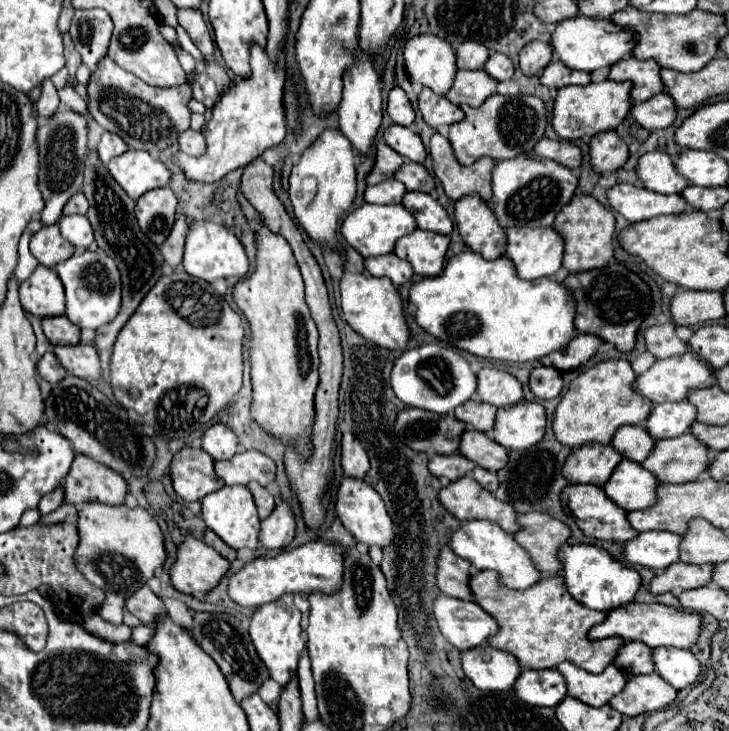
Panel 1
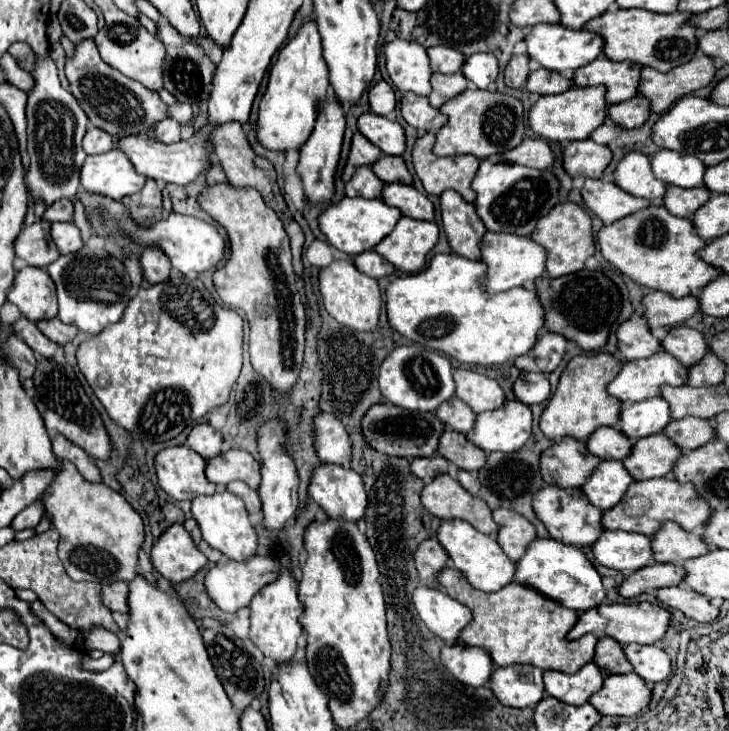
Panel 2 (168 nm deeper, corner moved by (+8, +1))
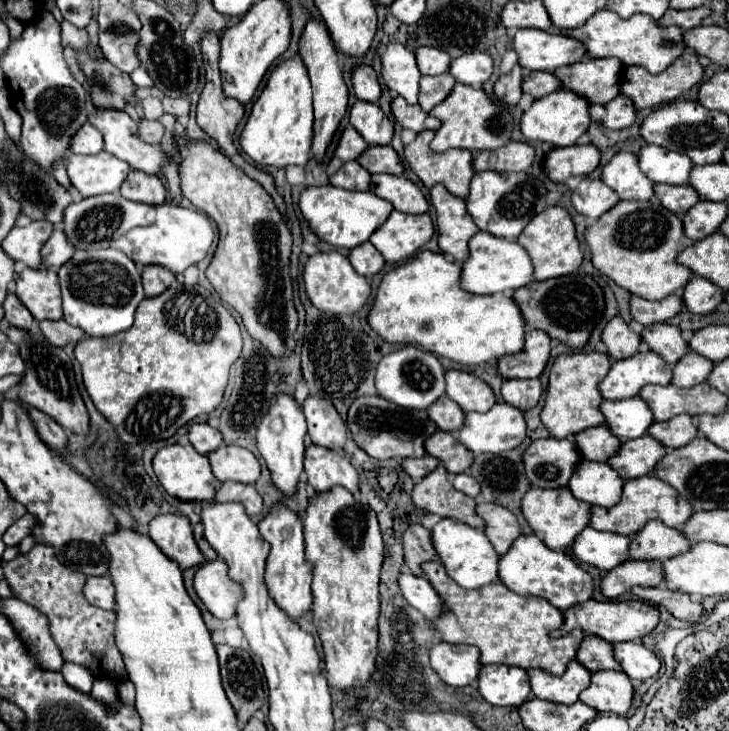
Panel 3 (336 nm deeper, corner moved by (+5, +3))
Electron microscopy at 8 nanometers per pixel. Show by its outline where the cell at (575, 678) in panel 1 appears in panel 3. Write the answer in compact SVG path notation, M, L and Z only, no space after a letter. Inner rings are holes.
M571 661L561 677L543 673L543 669L529 669L527 673L531 689L539 699L565 705L575 703L579 699L579 693L587 689L587 685L591 685L591 673L583 665L579 665L579 661Z

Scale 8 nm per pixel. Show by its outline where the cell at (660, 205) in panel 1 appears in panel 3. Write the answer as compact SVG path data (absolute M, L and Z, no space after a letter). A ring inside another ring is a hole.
M583 177L573 191L571 201L579 213L583 213L591 221L597 221L597 217L601 217L603 213L607 213L607 209L619 203L619 195L613 193L613 189L607 189L603 181Z

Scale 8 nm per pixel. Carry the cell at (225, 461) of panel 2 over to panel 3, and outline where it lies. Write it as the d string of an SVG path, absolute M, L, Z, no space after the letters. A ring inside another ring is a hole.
M221 445L209 455L213 475L219 481L239 481L239 483L255 483L261 475L259 459L243 447Z

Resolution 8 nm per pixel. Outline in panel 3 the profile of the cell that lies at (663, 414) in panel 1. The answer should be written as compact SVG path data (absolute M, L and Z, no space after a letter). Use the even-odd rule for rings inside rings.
M631 397L623 401L603 401L601 411L607 419L607 427L615 437L623 441L641 437L655 423L651 417L651 409L647 409L647 401L641 397Z

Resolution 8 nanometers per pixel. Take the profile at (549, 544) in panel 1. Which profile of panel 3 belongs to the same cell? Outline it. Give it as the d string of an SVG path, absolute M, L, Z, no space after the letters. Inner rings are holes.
M481 503L477 505L477 513L487 521L485 535L489 537L491 545L499 555L505 555L513 541L521 535L517 517L497 503Z

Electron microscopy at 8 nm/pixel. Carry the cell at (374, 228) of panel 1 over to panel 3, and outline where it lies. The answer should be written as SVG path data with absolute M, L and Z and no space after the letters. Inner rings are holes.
M333 185L303 189L299 207L309 227L317 233L317 237L341 249L353 249L355 245L367 243L371 233L375 233L375 229L379 229L379 225L383 225L383 221L387 221L387 217L393 211L393 205L389 201L375 197L375 193L371 191L365 191L365 193L345 191Z

